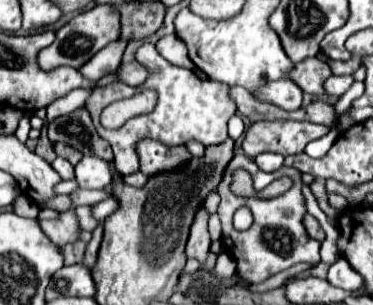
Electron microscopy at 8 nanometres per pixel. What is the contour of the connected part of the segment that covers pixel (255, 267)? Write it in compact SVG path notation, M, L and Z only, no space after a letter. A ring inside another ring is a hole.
M236 155L230 165L226 167L226 177L222 179L222 185L218 187L220 193L220 205L218 205L218 215L220 215L220 223L222 223L222 249L236 261L236 273L240 277L244 277L248 283L262 283L268 277L286 271L288 267L292 267L294 263L312 263L316 265L320 261L320 243L314 241L312 237L308 237L306 229L304 229L304 215L306 215L306 199L302 193L302 173L294 167L282 167L274 173L266 173L262 169L258 169L258 165L246 157L246 155ZM236 169L244 169L252 175L252 183L256 187L256 191L260 191L260 185L268 185L278 177L292 177L294 179L294 187L290 191L286 191L280 197L274 199L248 199L248 197L240 197L236 193L230 191L230 183L232 183L232 173ZM240 207L248 207L254 215L254 223L248 231L236 231L232 227L232 215L236 209Z

